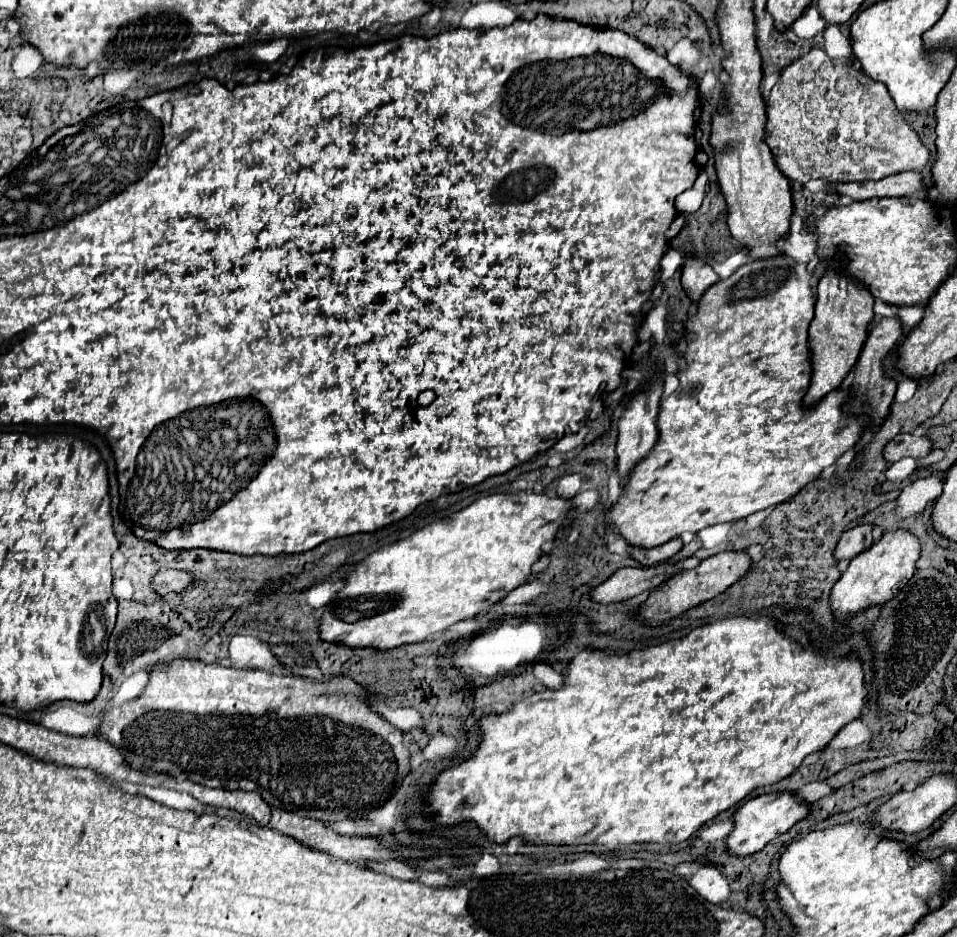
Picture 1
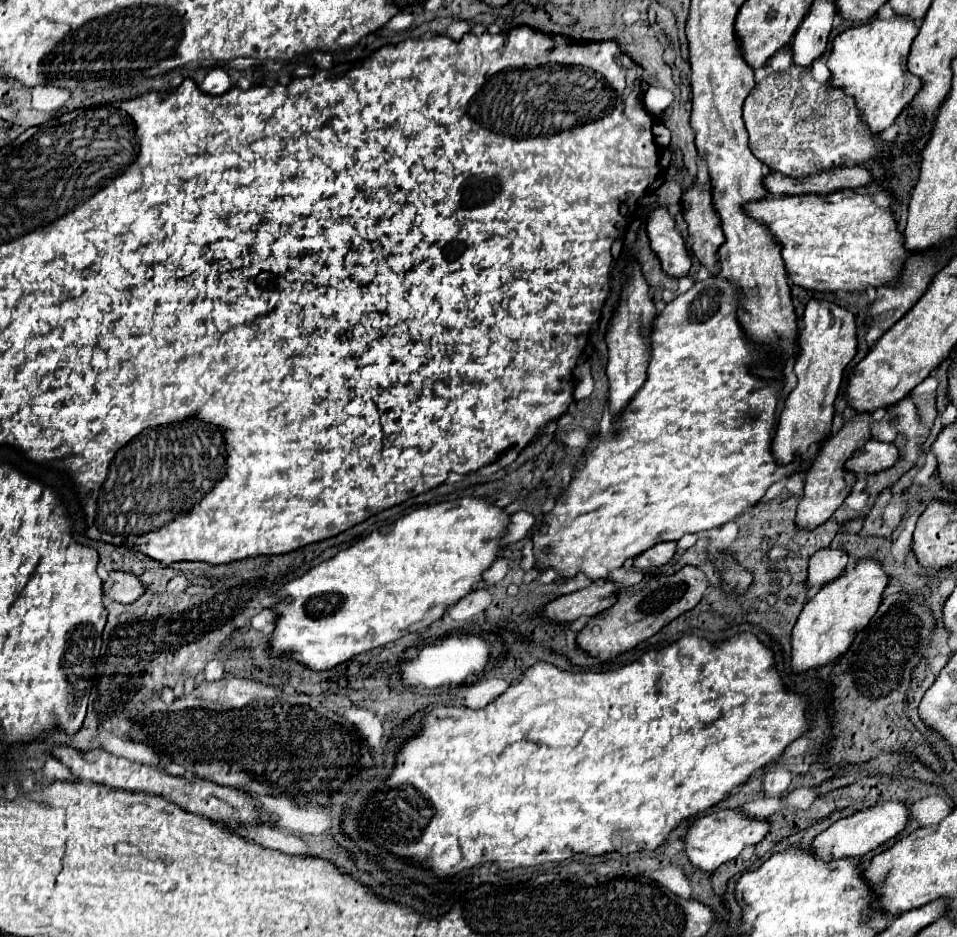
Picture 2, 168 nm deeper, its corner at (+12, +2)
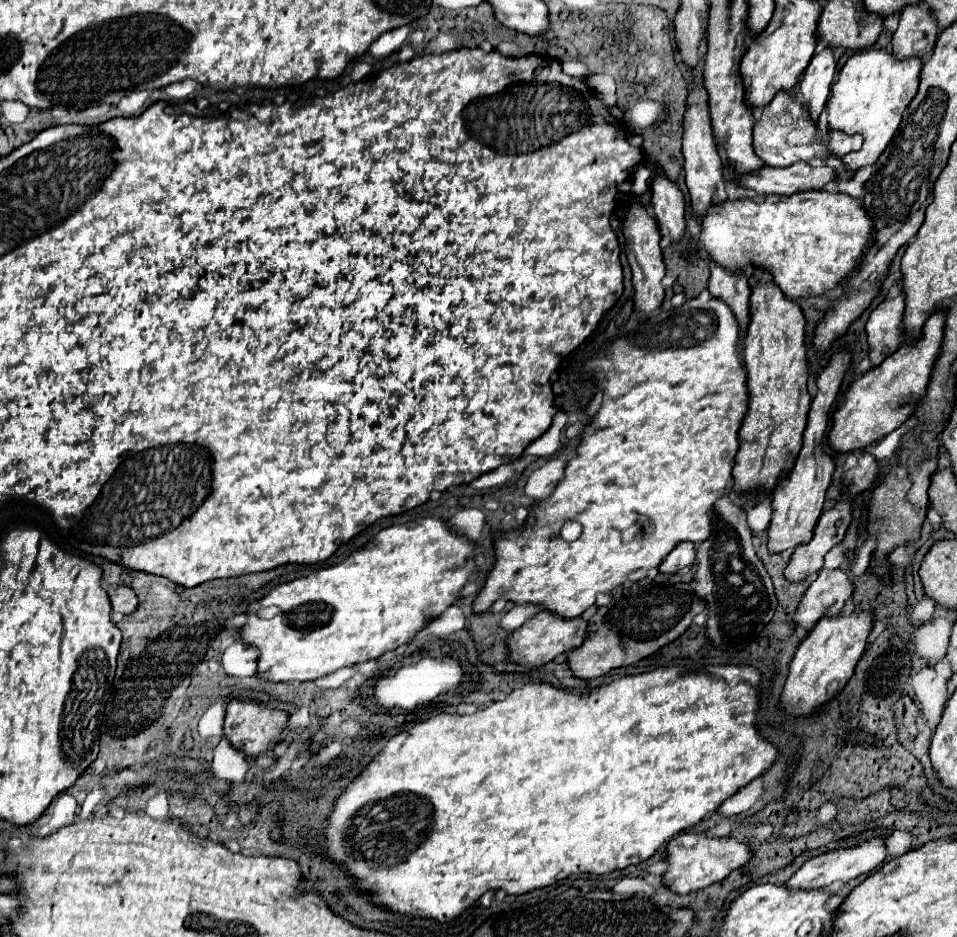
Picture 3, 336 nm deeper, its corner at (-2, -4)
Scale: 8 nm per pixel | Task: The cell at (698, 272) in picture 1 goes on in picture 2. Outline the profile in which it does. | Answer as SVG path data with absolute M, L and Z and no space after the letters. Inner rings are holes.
M656 208L648 214L646 232L650 238L650 248L660 258L662 270L680 278L690 272L690 256L684 248L684 240L674 228L674 222L666 208Z

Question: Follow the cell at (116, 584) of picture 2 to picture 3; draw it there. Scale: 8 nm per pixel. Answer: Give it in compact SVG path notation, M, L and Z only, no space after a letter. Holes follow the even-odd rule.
M110 584L110 586L106 586L106 592L110 596L110 602L112 602L112 610L114 612L132 614L138 608L138 598L134 596L134 592L132 592L130 586Z

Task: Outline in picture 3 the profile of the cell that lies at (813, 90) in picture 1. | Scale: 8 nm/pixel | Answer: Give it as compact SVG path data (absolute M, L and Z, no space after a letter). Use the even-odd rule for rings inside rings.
M780 90L770 104L766 104L758 114L756 114L756 124L754 124L754 152L764 160L766 166L774 168L788 168L794 162L810 162L816 158L818 150L822 150L822 158L842 158L850 152L860 150L864 144L862 134L848 136L842 130L830 130L822 134L818 128L818 122L810 118L808 106L798 98L794 90Z

